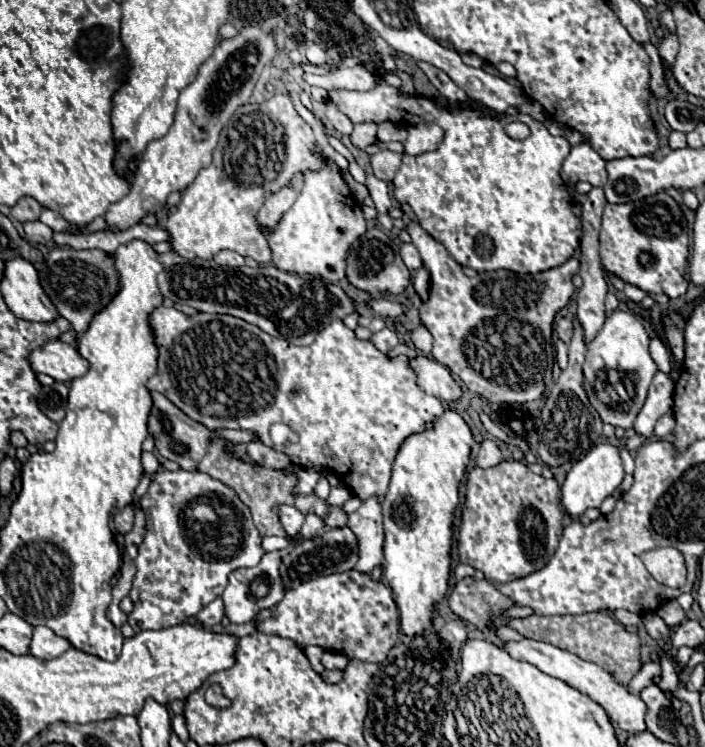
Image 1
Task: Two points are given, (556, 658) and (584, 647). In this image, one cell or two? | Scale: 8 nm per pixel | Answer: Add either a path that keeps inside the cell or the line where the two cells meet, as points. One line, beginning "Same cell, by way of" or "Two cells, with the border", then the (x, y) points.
Two cells, with the border (526, 638), (544, 641), (559, 647), (559, 649), (570, 651), (585, 661), (597, 663), (597, 665), (600, 665), (605, 671), (609, 671), (613, 675)

